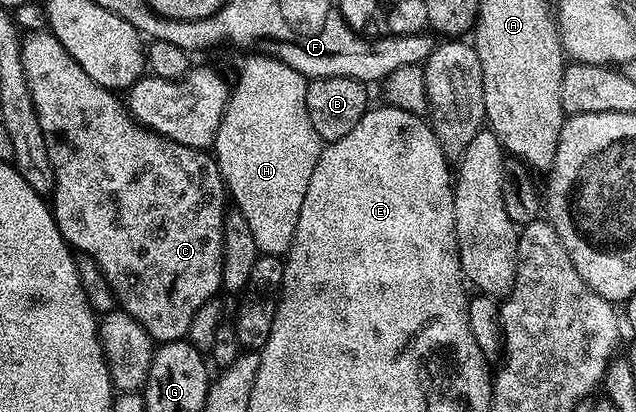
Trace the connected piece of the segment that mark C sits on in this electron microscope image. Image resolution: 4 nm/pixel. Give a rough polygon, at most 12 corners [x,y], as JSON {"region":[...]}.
{"region":[[21,38],[51,209],[182,341],[222,289],[216,157]]}

